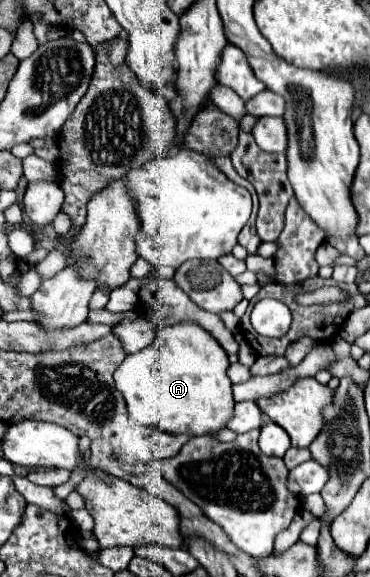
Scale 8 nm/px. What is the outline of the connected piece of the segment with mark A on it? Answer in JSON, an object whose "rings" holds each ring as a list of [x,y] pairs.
{"rings":[[[180,323],[172,327],[160,327],[156,339],[138,351],[136,355],[128,355],[114,373],[114,383],[118,391],[122,391],[130,417],[146,427],[158,427],[170,435],[188,435],[214,437],[216,431],[224,429],[234,415],[234,397],[232,383],[226,375],[228,355],[224,355],[222,347],[196,323]]]}

